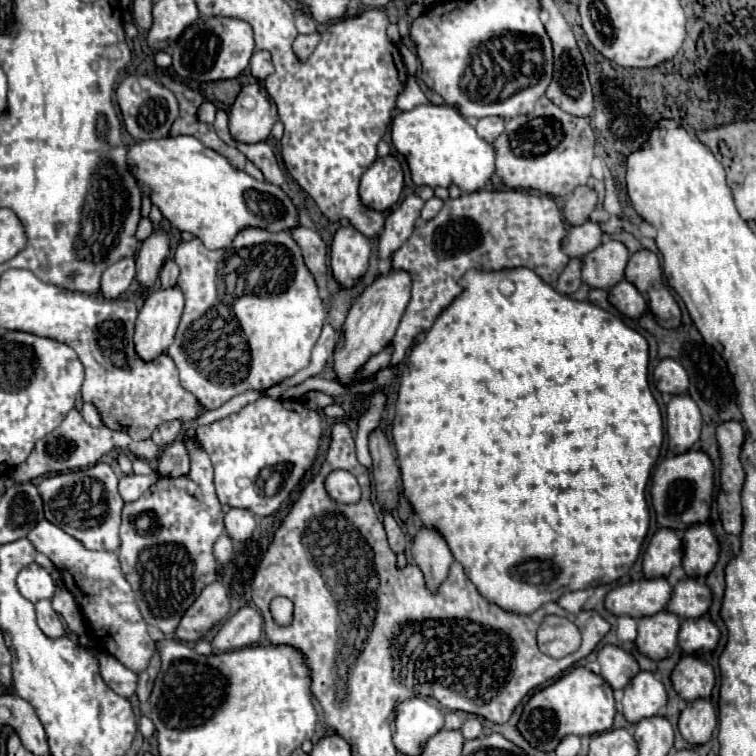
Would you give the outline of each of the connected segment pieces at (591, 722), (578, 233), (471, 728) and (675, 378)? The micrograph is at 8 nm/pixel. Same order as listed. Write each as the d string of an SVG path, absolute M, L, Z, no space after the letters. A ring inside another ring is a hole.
M575 666L569 674L561 676L557 682L535 692L529 698L529 702L523 706L517 730L535 750L553 752L567 734L591 736L595 732L611 730L613 716L615 716L613 690L603 682L601 676L593 674L587 668Z
M587 220L581 226L569 228L565 240L561 242L561 250L569 258L583 258L585 254L593 252L601 244L601 236L603 236L603 232L599 230L599 226L591 220Z
M467 718L463 728L461 728L461 734L465 736L465 740L477 738L481 732L483 732L483 726L481 726L481 722L477 718Z
M665 358L653 370L653 384L661 394L685 394L689 386L689 376L679 362Z

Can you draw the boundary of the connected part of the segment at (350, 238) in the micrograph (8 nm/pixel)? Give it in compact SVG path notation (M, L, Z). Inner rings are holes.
M353 226L337 230L331 244L331 272L341 288L353 288L369 268L371 242Z

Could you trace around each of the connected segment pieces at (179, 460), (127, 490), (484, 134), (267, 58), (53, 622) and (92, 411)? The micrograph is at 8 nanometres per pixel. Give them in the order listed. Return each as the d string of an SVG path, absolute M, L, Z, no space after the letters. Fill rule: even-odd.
M181 438L163 448L157 458L157 470L161 476L185 476L189 472L189 454Z
M151 470L149 474L145 476L137 476L137 474L131 474L131 476L123 476L119 480L119 494L125 502L133 502L137 500L155 480L159 478L157 470Z
M491 116L491 118L481 118L481 120L477 120L477 124L475 124L477 134L479 134L485 142L489 142L489 144L503 132L503 128L505 128L505 120L503 120L503 118L495 118L495 116Z
M257 50L257 52L251 56L251 64L249 64L249 66L251 66L251 74L253 74L257 80L265 80L265 78L273 72L271 54Z
M39 600L35 604L37 610L37 624L39 628L49 636L49 638L59 638L65 636L65 626L59 618L59 614L51 608L51 600Z
M85 402L83 404L83 418L85 418L85 422L89 424L89 426L93 426L93 428L97 428L97 426L103 426L103 420L101 420L101 416L99 416L99 412L97 412L97 408L93 408L93 404L89 404L89 402Z

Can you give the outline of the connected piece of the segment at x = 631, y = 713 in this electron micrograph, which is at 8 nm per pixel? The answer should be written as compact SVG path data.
M639 672L631 684L625 688L621 700L621 712L627 722L637 724L643 718L651 718L663 712L667 702L667 692L661 680L651 672Z

